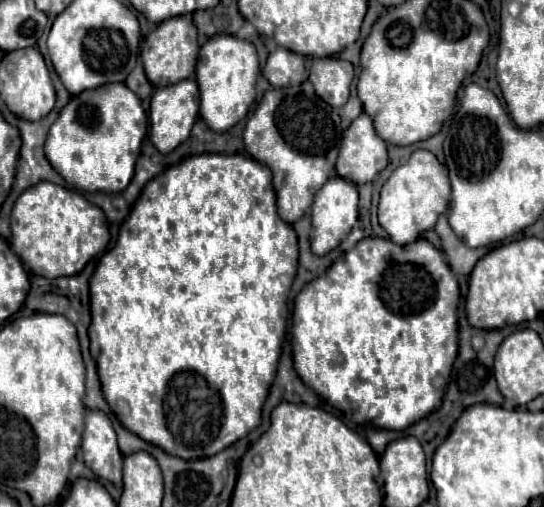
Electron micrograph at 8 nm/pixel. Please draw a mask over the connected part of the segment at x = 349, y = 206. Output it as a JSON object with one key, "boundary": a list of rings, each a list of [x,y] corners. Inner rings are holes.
{"boundary":[[[333,176],[319,188],[313,196],[313,206],[311,206],[311,252],[317,256],[323,256],[331,250],[335,250],[341,240],[349,234],[353,224],[357,222],[357,186],[343,180],[341,176]]]}

